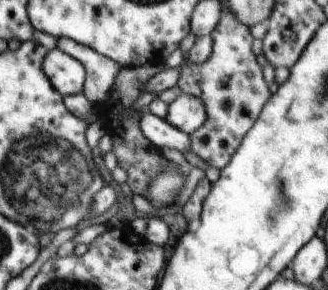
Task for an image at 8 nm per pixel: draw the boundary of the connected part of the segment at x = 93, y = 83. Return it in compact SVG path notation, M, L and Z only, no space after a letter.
M60 38L57 47L75 57L85 67L83 94L93 105L96 102L104 103L124 67L117 61L68 38Z

